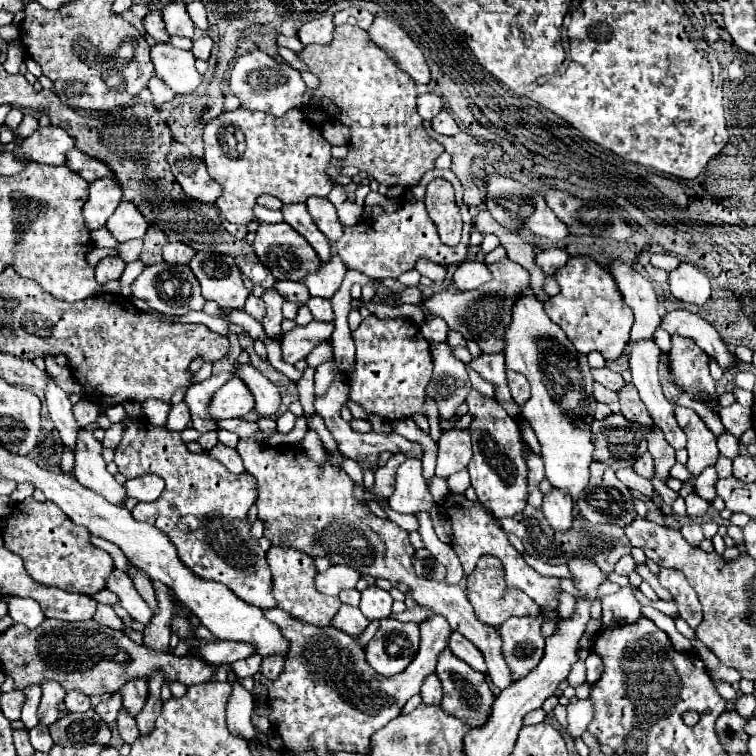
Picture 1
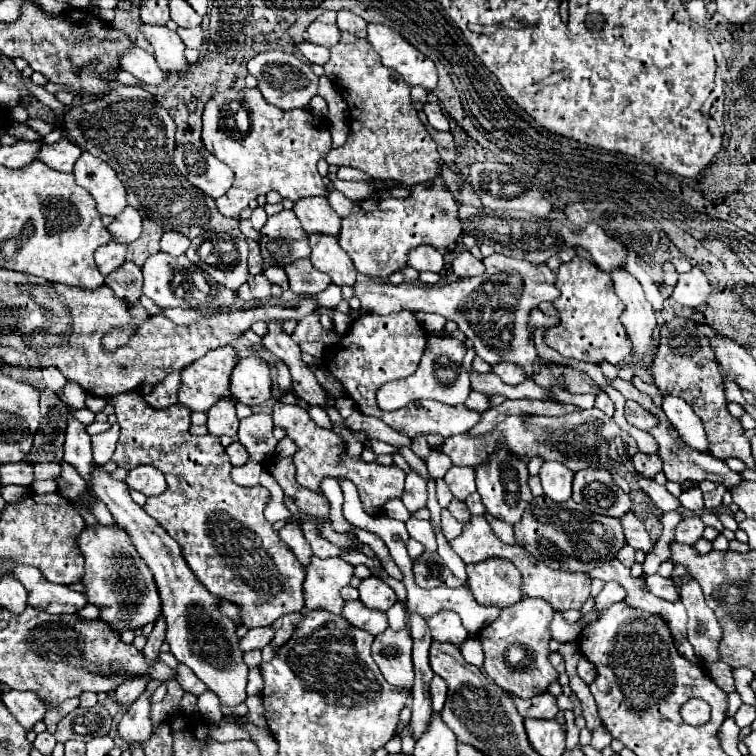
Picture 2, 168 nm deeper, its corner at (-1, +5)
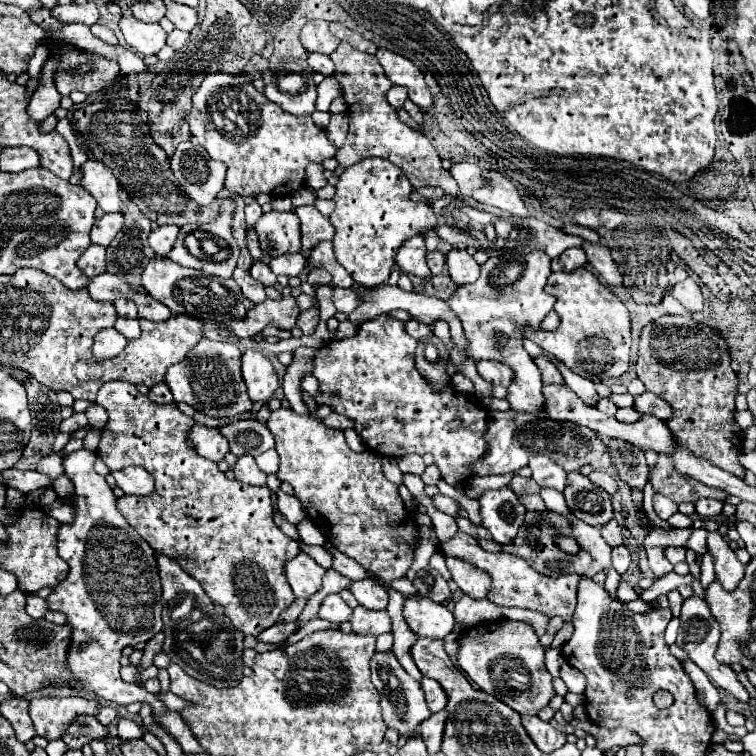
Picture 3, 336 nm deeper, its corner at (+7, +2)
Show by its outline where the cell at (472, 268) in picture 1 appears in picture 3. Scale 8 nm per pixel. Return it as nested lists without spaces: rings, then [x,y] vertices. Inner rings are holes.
[[[451,250],[447,254],[447,270],[455,284],[469,284],[479,278],[479,264],[467,250]]]

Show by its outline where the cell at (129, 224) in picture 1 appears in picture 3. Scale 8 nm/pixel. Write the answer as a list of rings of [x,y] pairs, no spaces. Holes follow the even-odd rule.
[[[105,214],[103,218],[99,218],[91,230],[91,242],[99,244],[99,246],[109,246],[117,232],[123,228],[123,214]]]

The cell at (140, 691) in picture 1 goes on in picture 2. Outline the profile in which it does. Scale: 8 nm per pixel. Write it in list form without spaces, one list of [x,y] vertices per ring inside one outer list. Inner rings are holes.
[[[153,679],[149,683],[149,687],[145,689],[145,693],[141,695],[141,699],[137,699],[135,703],[131,703],[131,709],[121,717],[119,725],[117,725],[117,733],[123,741],[127,743],[137,743],[139,747],[143,747],[145,739],[149,739],[149,731],[153,731],[151,719],[149,719],[149,709],[151,709],[151,701],[149,695],[159,687],[161,683],[157,683],[157,679]]]

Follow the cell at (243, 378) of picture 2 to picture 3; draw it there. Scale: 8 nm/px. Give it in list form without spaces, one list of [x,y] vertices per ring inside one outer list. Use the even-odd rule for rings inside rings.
[[[247,350],[241,358],[241,374],[247,386],[247,394],[253,402],[269,400],[271,394],[279,388],[277,374],[267,356],[255,350]]]

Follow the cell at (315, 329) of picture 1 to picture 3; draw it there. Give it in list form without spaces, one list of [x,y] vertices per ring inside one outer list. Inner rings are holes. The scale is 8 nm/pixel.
[[[309,308],[309,310],[303,310],[303,312],[299,314],[297,326],[301,328],[301,332],[303,332],[305,336],[313,334],[315,328],[317,328],[317,324],[319,324],[319,310],[317,310],[317,308]]]

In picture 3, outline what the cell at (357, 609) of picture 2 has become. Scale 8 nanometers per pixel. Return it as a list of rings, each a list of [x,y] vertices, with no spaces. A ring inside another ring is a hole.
[[[363,606],[353,608],[353,614],[351,614],[351,618],[349,618],[349,624],[351,624],[353,632],[357,632],[357,634],[379,636],[379,634],[391,630],[389,614],[387,614],[385,610],[373,612],[373,610],[367,610],[367,608],[363,608]]]

